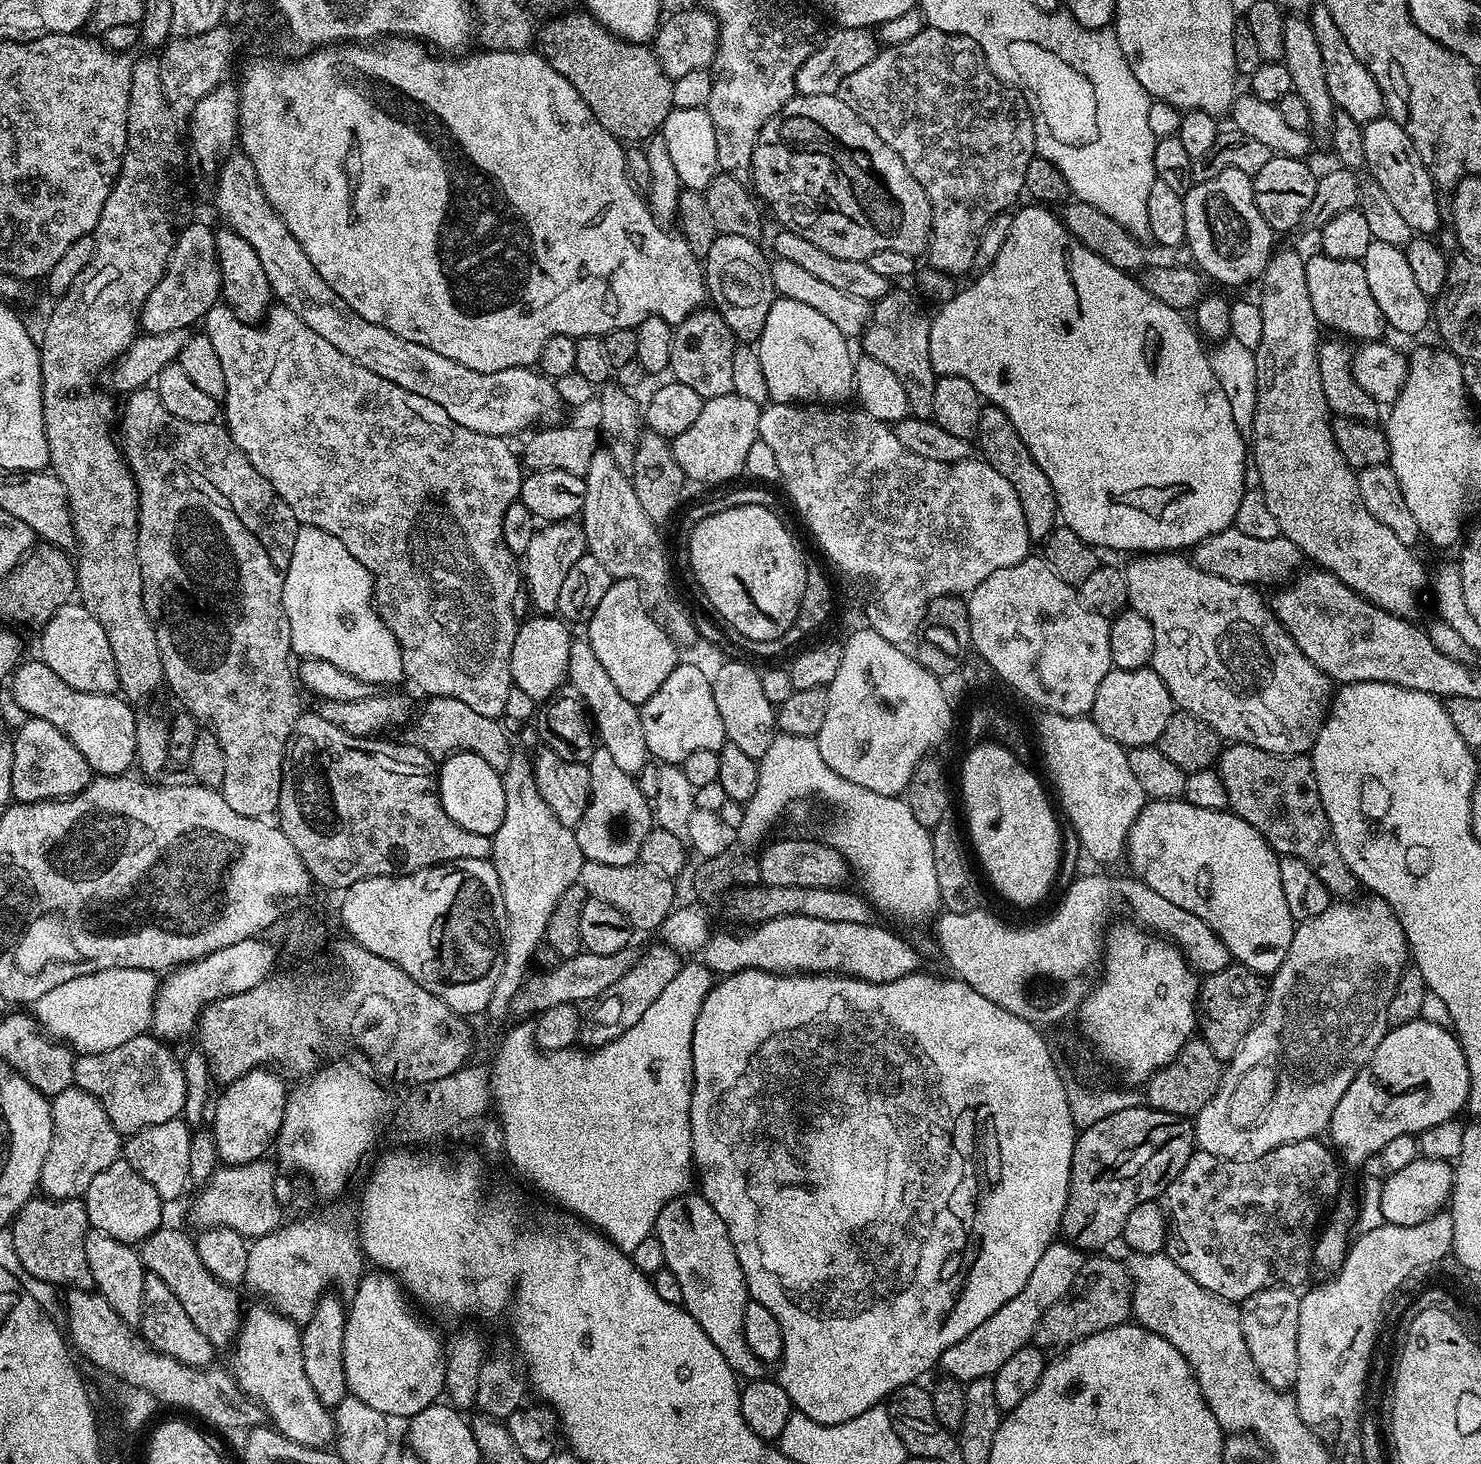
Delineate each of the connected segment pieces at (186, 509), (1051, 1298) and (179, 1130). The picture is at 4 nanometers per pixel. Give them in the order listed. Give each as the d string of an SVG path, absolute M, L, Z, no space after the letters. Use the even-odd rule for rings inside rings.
M149 386L140 388L137 392L127 393L125 404L122 404L122 415L118 420L118 440L122 445L122 451L125 460L128 461L128 467L132 469L132 476L136 480L136 489L140 492L140 525L138 526L138 562L140 563L140 573L142 574L142 594L144 595L144 605L148 611L148 616L152 619L152 625L156 631L158 638L158 650L162 654L162 670L164 671L164 684L169 688L178 699L181 700L183 711L191 712L193 718L198 722L208 720L207 727L213 736L218 738L218 742L222 746L222 750L226 754L226 778L224 779L223 793L226 802L238 814L246 814L246 818L268 818L280 807L280 791L282 790L282 778L284 777L284 752L288 749L288 740L292 737L292 727L296 721L292 708L292 696L288 691L291 690L292 684L294 688L294 676L288 673L287 656L293 655L292 643L290 642L290 626L288 619L284 613L284 575L288 572L290 566L290 558L294 550L294 538L296 537L296 529L298 521L294 510L290 510L290 506L286 506L286 502L282 502L282 498L272 487L270 482L262 474L258 474L258 470L254 470L254 466L246 458L246 454L237 444L230 438L227 427L223 423L213 422L210 424L195 424L194 422L186 422L182 418L174 418L174 414L170 414L170 410L166 410L166 406L162 406L162 398L158 398L155 387ZM224 708L272 708L272 716L235 716L232 712L224 712Z
M1053 1242L1042 1254L1042 1258L1038 1258L1030 1278L1026 1278L1026 1286L1022 1286L1022 1290L1018 1290L1018 1294L1014 1294L1014 1298L1010 1298L1010 1302L1006 1302L1002 1310L990 1314L990 1318L986 1318L982 1326L970 1330L970 1334L966 1334L962 1342L954 1342L954 1346L942 1353L939 1371L942 1370L944 1372L941 1373L950 1374L951 1379L961 1382L977 1380L983 1376L995 1376L1002 1362L1006 1362L1006 1358L1010 1358L1014 1350L1026 1347L1035 1337L1042 1314L1046 1314L1050 1306L1054 1306L1071 1293L1076 1283L1076 1275L1079 1274L1085 1259L1085 1253L1074 1245Z
M177 1118L170 1122L158 1122L158 1126L146 1126L140 1132L133 1132L123 1141L122 1158L154 1190L158 1190L161 1200L171 1202L190 1188L190 1142L193 1129L183 1119Z

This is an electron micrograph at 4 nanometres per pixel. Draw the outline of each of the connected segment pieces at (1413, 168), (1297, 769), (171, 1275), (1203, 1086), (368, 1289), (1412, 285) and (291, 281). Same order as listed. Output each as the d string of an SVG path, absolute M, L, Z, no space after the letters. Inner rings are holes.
M1385 114L1377 120L1371 120L1363 125L1364 145L1366 146L1366 158L1364 163L1371 179L1386 190L1390 202L1394 205L1398 214L1406 221L1406 226L1412 228L1416 234L1436 234L1440 228L1440 204L1436 201L1438 189L1432 183L1426 166L1422 166L1422 158L1418 158L1418 150L1414 150L1414 142L1397 120Z
M1229 743L1221 751L1218 761L1218 771L1222 784L1228 791L1228 808L1235 812L1254 830L1266 838L1266 842L1280 856L1296 856L1327 886L1329 892L1336 898L1348 898L1355 888L1358 888L1356 875L1342 862L1342 854L1338 854L1338 846L1334 842L1334 834L1330 822L1326 818L1326 810L1322 810L1322 798L1318 794L1318 782L1314 778L1312 761L1307 755L1276 756L1272 752L1262 750L1249 744Z
M162 1226L140 1241L140 1261L151 1275L162 1278L162 1282L174 1290L174 1298L182 1302L190 1322L194 1322L194 1326L206 1334L213 1349L227 1349L233 1343L242 1320L242 1307L240 1308L240 1300L236 1297L237 1289L214 1278L214 1274L202 1266L202 1258L198 1258L196 1242L191 1235L188 1237L180 1228L168 1227Z
M1203 1038L1190 1039L1185 1042L1179 1054L1166 1067L1157 1070L1147 1080L1147 1107L1157 1108L1166 1114L1195 1118L1206 1106L1206 1102L1210 1102L1210 1098L1214 1098L1223 1076L1222 1062L1216 1057L1214 1050L1210 1050L1210 1046L1206 1046Z
M372 1270L360 1277L360 1284L351 1296L352 1308L350 1304L344 1318L344 1365L350 1395L366 1402L366 1406L374 1406L374 1410L389 1418L411 1418L426 1410L426 1406L437 1403L445 1391L446 1344L426 1321L412 1313L413 1305L400 1287L400 1281L387 1273Z
M1372 239L1362 263L1366 270L1366 282L1370 285L1370 291L1378 301L1378 306L1382 309L1382 314L1393 333L1420 332L1427 324L1429 327L1430 298L1422 294L1422 290L1416 284L1403 248L1390 246L1390 242L1378 242Z
M233 150L224 157L216 178L216 208L224 219L223 223L238 234L242 234L242 238L250 242L250 246L254 246L254 254L258 254L258 259L262 262L262 270L266 270L266 278L272 287L273 297L290 310L294 310L294 314L298 314L298 318L302 318L302 322L306 322L306 326L310 326L314 334L326 338L326 342L330 342L334 350L342 350L342 354L358 362L358 366L366 366L366 370L382 378L390 378L390 382L414 394L422 394L422 398L430 398L430 402L442 406L442 410L446 410L446 414L450 414L450 418L454 418L458 426L466 426L466 430L478 430L478 434L512 438L515 432L527 433L533 426L544 422L539 420L554 415L556 408L561 407L555 383L531 367L507 368L497 372L470 370L470 366L462 366L462 362L454 362L454 358L446 358L435 350L426 350L426 346L418 346L418 342L406 342L398 338L398 334L390 334L390 330L374 322L366 322L362 314L350 310L350 306L346 306L346 302L342 302L342 298L338 298L338 294L334 294L334 290L330 290L330 286L322 282L322 274L314 270L314 262L306 258L306 250L302 250L294 234L286 230L286 222L282 222L274 206L270 206L258 182L254 162L250 162L250 158L242 150Z

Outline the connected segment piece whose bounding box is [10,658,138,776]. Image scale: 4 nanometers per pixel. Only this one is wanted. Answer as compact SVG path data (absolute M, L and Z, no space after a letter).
M27 660L10 677L10 694L18 706L22 706L31 719L45 720L50 722L50 726L58 726L58 730L62 730L62 734L66 734L66 738L78 746L93 773L102 776L125 775L137 763L135 728L138 716L136 712L132 713L133 705L116 694L71 688L43 660Z

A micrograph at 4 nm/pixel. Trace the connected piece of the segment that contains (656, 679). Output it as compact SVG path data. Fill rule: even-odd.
M613 579L610 590L606 590L602 602L598 602L598 610L594 610L592 617L586 621L586 639L598 662L602 662L606 674L610 674L618 694L622 694L626 702L637 706L647 702L650 694L666 682L670 670L674 670L678 663L676 641L666 634L643 599L642 589L635 580Z

